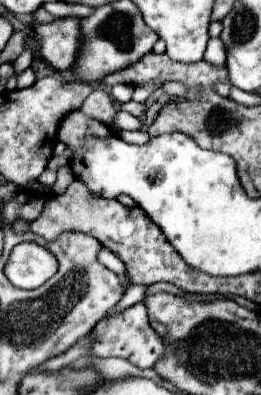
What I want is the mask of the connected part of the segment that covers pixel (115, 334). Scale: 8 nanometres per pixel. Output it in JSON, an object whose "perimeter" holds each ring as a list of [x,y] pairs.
{"perimeter":[[[138,302],[126,310],[120,310],[118,314],[108,314],[94,326],[94,330],[90,332],[90,338],[92,338],[92,346],[90,346],[92,356],[124,358],[138,368],[152,368],[156,364],[156,360],[164,354],[162,338],[148,324],[148,314],[146,314],[144,302]]]}

